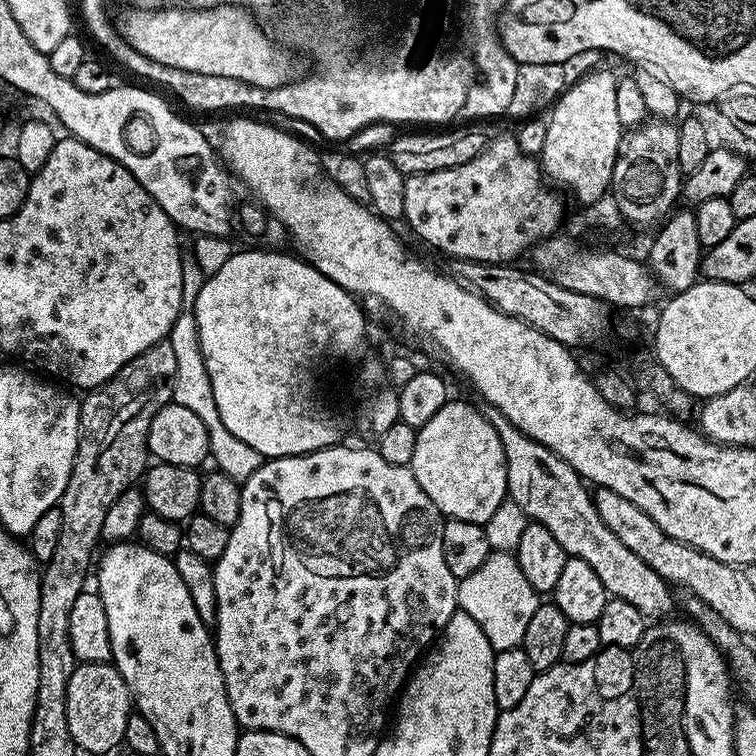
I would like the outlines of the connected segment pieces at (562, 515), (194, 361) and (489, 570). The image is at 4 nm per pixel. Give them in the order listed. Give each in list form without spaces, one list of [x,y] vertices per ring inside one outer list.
[[[489,407],[486,415],[502,442],[508,479],[507,499],[516,502],[529,521],[546,526],[571,559],[586,562],[586,566],[590,566],[594,574],[602,578],[602,586],[606,586],[609,597],[630,602],[630,606],[638,606],[646,618],[667,617],[672,608],[668,581],[650,570],[650,566],[646,566],[638,554],[626,550],[626,546],[618,542],[614,530],[602,522],[589,485],[565,460],[554,454],[554,450],[522,434],[522,430],[511,424],[497,408]]]
[[[181,251],[180,261],[182,262],[182,308],[170,333],[170,339],[174,346],[174,359],[178,362],[178,370],[172,387],[172,399],[175,403],[186,406],[186,410],[194,410],[194,414],[198,414],[198,418],[202,418],[210,438],[208,450],[211,459],[213,461],[216,459],[215,467],[230,478],[243,482],[249,480],[254,474],[254,470],[260,468],[262,457],[258,454],[258,450],[246,446],[246,442],[242,442],[242,438],[234,438],[234,434],[230,434],[230,430],[226,430],[226,422],[222,422],[222,414],[218,414],[218,406],[214,402],[214,390],[210,386],[210,374],[206,374],[206,362],[202,358],[200,349],[195,310],[198,290],[202,290],[206,277],[198,266],[192,251]]]
[[[493,551],[474,574],[459,581],[456,602],[459,611],[470,614],[470,618],[482,626],[482,634],[490,638],[492,649],[501,652],[523,645],[526,626],[542,600],[522,574],[515,555],[511,551]]]

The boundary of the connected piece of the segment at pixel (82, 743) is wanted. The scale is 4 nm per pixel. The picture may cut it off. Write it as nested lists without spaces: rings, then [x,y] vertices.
[[[77,663],[66,686],[66,726],[70,726],[70,738],[81,753],[119,749],[124,742],[126,722],[133,712],[132,694],[115,664]]]

